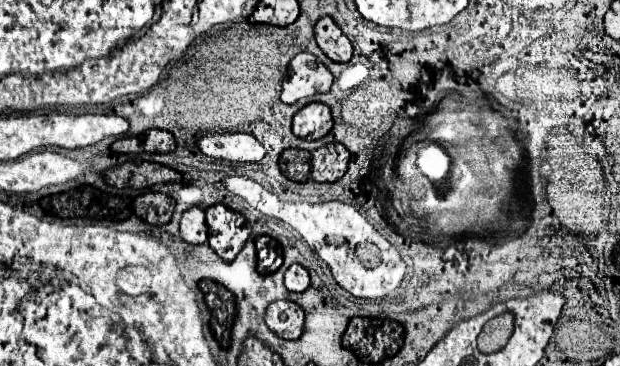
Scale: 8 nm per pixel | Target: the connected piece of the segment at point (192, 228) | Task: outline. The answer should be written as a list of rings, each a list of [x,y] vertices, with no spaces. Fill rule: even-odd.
[[[190,208],[182,214],[180,220],[180,236],[188,244],[206,244],[208,242],[208,224],[202,208]]]

